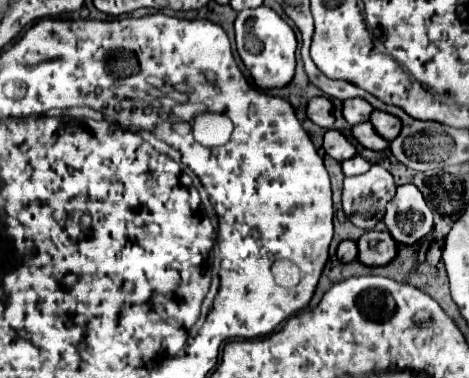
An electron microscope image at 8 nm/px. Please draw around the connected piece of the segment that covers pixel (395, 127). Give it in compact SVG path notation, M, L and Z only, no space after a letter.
M374 110L372 116L370 116L370 124L376 128L376 132L384 138L384 140L394 140L402 128L400 120L388 112L380 112L380 110Z

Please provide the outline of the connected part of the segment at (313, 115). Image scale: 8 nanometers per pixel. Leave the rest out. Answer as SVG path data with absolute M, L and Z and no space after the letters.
M324 96L312 98L312 100L308 102L306 116L308 116L314 124L318 124L318 126L322 126L322 128L332 128L332 126L334 126L332 102L330 102L328 98L324 98Z

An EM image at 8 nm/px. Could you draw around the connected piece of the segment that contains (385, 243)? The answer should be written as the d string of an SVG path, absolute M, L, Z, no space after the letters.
M364 232L358 240L358 260L366 266L384 266L396 256L398 244L388 232Z

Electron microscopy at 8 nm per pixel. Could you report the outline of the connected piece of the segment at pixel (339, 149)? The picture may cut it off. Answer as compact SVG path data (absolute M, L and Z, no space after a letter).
M326 130L326 134L324 134L324 150L326 150L328 156L332 156L338 162L344 162L344 160L356 156L356 148L338 130Z

